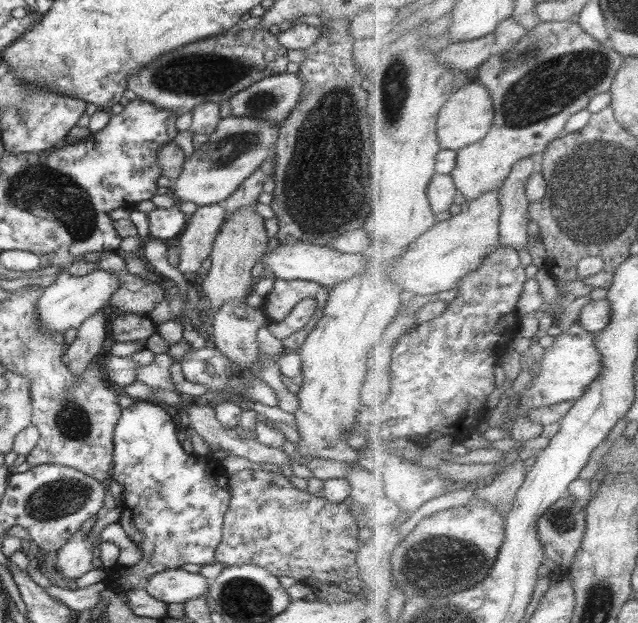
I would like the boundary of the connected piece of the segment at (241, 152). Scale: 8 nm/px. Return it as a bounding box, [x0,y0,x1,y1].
[170,115,280,206]

